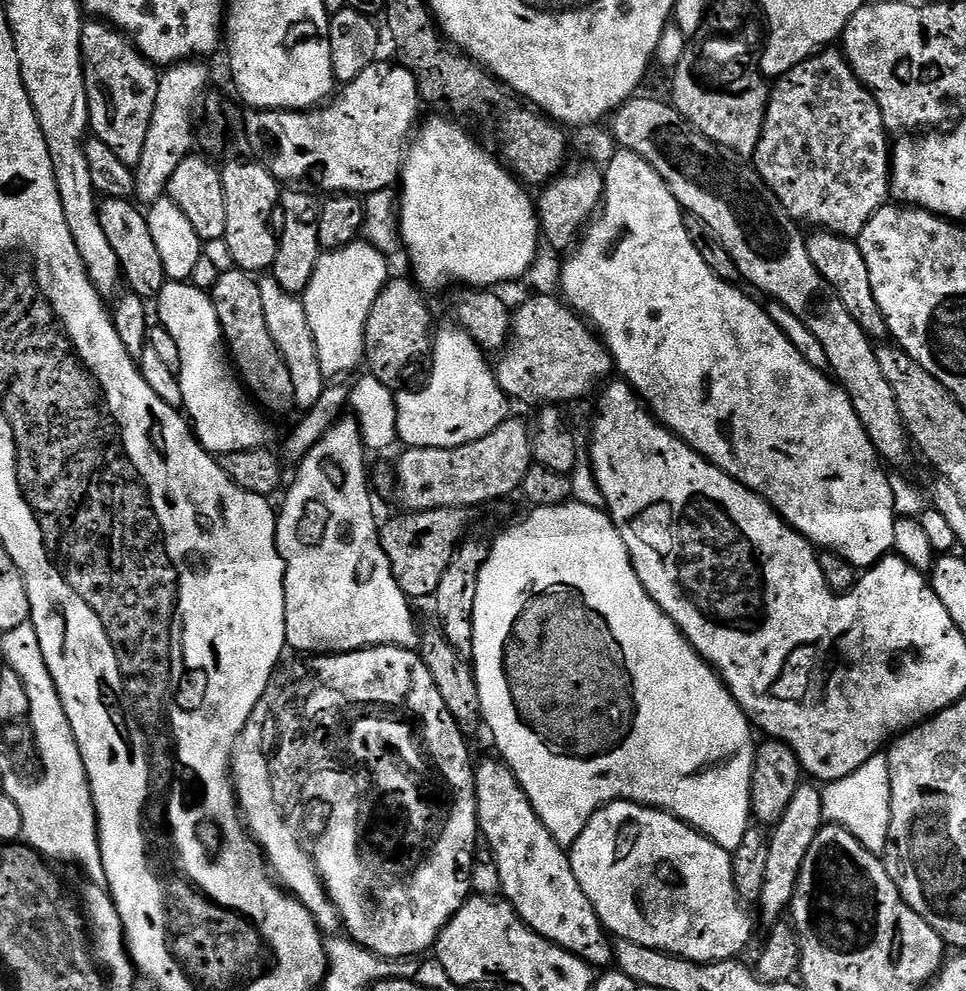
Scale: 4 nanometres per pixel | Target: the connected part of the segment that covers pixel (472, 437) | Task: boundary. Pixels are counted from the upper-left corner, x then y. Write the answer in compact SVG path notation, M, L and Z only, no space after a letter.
M459 327L444 328L435 333L434 355L431 357L432 368L436 373L432 376L432 385L424 392L420 404L428 408L432 416L406 416L398 415L396 427L399 439L405 440L405 445L414 448L457 448L463 444L474 442L478 438L486 438L498 426L502 426L504 420L509 419L508 404L510 398L500 389L500 383L496 380L495 371L490 367L483 351L476 341L469 338L468 333Z

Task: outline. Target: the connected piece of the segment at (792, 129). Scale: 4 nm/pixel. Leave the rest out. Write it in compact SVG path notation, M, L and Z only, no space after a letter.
M821 50L816 55L808 57L798 66L791 68L785 76L779 77L773 83L776 85L771 85L768 93L768 110L760 141L756 147L754 167L757 174L762 178L762 182L766 182L766 186L770 186L772 194L778 198L780 205L792 215L793 220L804 226L816 224L812 226L826 232L832 232L835 236L856 238L859 237L860 232L866 226L866 222L870 222L870 218L874 218L874 214L879 208L885 207L890 200L890 140L888 144L890 133L884 127L882 110L878 106L878 102L854 74L854 70L848 65L843 51L828 51L832 50Z

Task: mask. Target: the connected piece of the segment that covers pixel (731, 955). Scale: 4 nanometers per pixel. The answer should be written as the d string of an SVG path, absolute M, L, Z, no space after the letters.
M611 800L609 804L604 804L592 815L590 822L586 822L586 830L570 849L570 859L574 878L578 878L578 886L582 886L582 894L590 898L594 910L598 914L600 923L613 937L629 940L638 946L647 948L657 948L660 952L669 952L672 956L681 956L687 960L693 960L699 964L713 964L719 960L734 960L741 954L740 951L752 940L752 916L747 912L745 901L741 900L736 893L736 883L732 877L732 857L715 842L704 836L697 828L692 828L686 822L682 822L677 816L671 816L669 812L664 812L661 808L648 808L644 804L635 804L629 800Z

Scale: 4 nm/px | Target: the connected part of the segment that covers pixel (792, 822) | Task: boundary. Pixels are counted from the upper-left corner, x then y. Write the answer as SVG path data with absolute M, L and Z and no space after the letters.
M802 782L798 790L794 790L794 798L790 798L790 806L786 806L786 814L770 832L768 845L770 855L766 865L766 878L762 882L762 894L758 901L760 916L768 923L768 926L775 926L781 923L780 916L789 911L794 890L798 886L798 878L802 870L802 862L806 862L806 850L814 846L814 838L818 838L821 828L826 823L824 817L824 796L812 782Z

